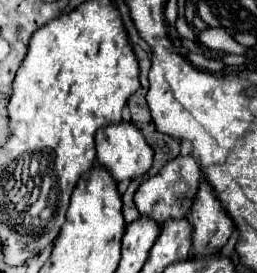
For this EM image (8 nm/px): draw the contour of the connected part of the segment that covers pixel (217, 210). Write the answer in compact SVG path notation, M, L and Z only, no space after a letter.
M205 174L199 178L199 190L191 208L191 224L193 224L193 254L195 256L207 256L213 252L219 252L231 232L233 232L233 220L215 198L215 190L211 188Z

